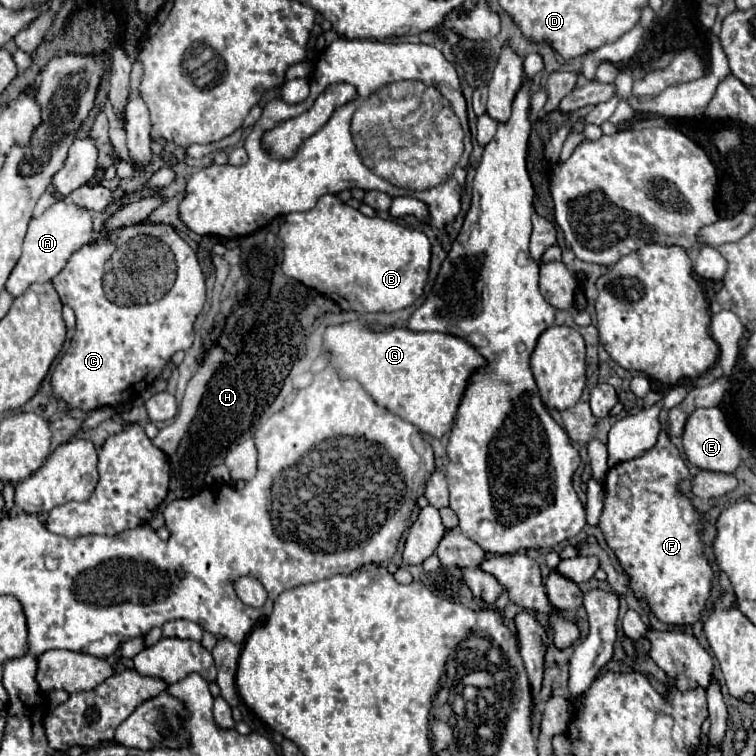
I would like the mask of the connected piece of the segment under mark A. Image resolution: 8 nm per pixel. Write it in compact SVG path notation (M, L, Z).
M65 201L55 203L41 217L31 219L23 241L21 257L5 283L7 293L11 297L19 297L27 291L31 283L51 281L61 271L61 267L65 267L65 259L69 259L69 255L77 251L77 247L89 243L91 239L93 239L93 221L89 211L77 207L75 203L65 203Z

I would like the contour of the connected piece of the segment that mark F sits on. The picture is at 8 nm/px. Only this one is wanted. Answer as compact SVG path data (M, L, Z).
M661 433L655 447L643 457L623 461L609 469L605 477L605 507L599 527L615 551L621 567L631 579L631 587L639 599L645 599L651 611L663 623L695 623L701 617L701 609L711 591L711 567L703 557L703 543L697 535L701 529L699 513L691 507L691 501L677 493L677 481L687 479L689 471L683 463L677 447L671 439Z

